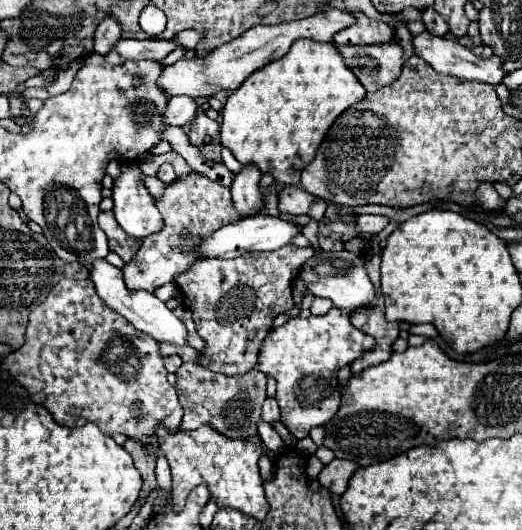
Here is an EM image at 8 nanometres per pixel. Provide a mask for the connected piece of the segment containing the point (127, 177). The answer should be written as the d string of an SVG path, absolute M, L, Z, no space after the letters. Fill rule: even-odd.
M122 165L122 175L112 187L112 199L116 221L128 237L144 239L162 225L154 197L142 185L142 171L138 165Z

